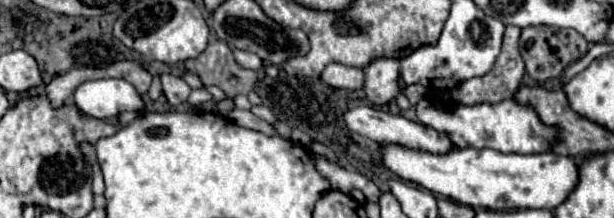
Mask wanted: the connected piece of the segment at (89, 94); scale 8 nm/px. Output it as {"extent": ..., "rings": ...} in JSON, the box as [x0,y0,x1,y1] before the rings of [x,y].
{"extent":[74,79,144,119],"rings":[[[124,79],[84,81],[74,91],[74,103],[78,111],[94,119],[110,119],[124,111],[140,111],[144,107],[142,97]]]}

